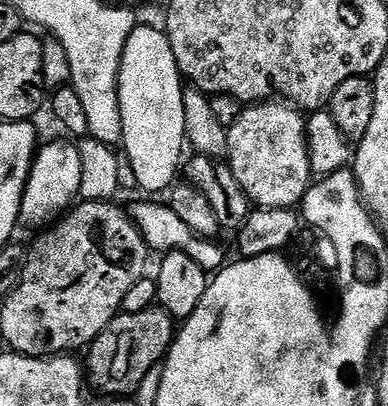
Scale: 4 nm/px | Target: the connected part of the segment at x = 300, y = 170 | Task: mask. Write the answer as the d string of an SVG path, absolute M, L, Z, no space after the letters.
M279 98L247 105L238 122L228 129L226 163L234 178L238 178L238 186L242 186L257 209L295 209L314 180L308 153L306 120L301 109Z

